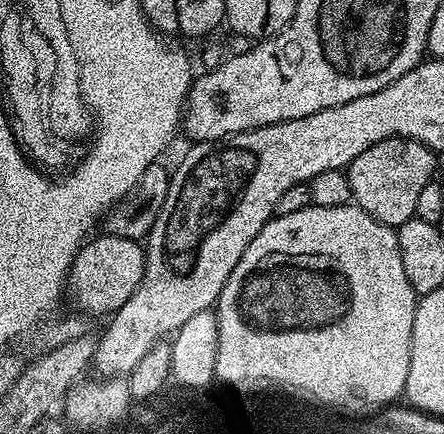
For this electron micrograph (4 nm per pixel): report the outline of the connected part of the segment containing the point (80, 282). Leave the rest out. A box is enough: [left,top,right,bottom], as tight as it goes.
[67,233,146,316]

